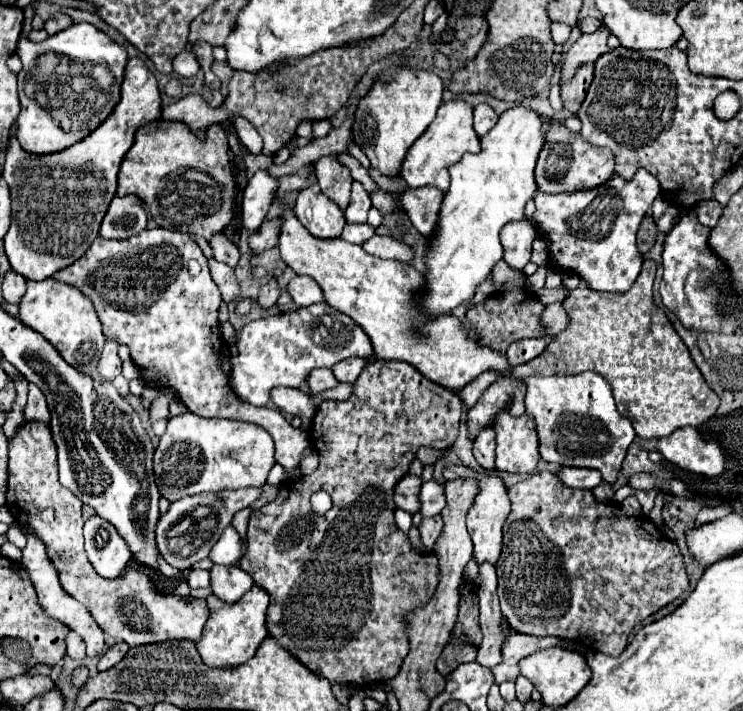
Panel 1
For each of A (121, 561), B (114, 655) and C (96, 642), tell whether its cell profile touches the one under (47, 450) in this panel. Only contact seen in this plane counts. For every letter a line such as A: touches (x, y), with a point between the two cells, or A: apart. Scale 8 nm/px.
A: touches (88, 557)
B: touches (122, 641)
C: touches (60, 582)

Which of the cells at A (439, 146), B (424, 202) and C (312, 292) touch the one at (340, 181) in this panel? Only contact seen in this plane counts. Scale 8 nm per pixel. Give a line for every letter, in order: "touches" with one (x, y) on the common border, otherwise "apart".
A: apart
B: apart
C: apart

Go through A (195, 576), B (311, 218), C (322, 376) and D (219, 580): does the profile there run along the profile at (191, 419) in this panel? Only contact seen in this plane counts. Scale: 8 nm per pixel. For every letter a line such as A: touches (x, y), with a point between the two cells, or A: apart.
A: apart
B: apart
C: apart
D: apart

